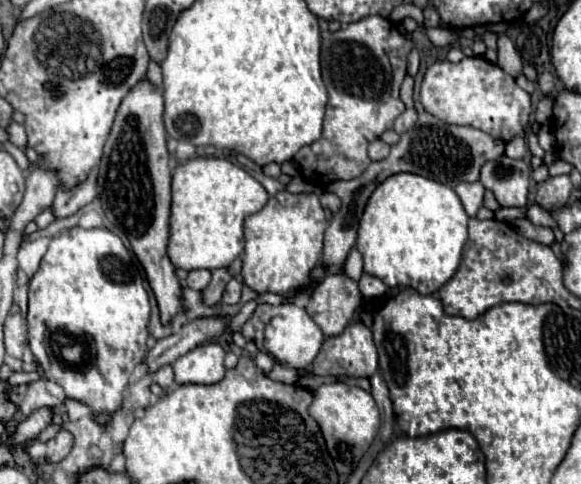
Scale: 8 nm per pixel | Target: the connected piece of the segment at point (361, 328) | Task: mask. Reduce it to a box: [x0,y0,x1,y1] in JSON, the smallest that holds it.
[313,323,377,378]

